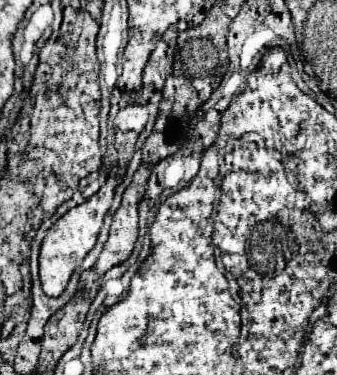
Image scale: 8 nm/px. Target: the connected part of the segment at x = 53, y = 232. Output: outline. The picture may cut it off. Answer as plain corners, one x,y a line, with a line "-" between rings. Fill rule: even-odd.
98,190
98,194
94,194
84,204
70,208
46,232
46,238
42,240
42,248
40,248
40,282
42,282
42,290
48,296
60,296
66,290
74,268
94,248
94,244
98,240
98,232
102,228
102,220
106,216
110,204
112,204
112,198
100,198
100,190

